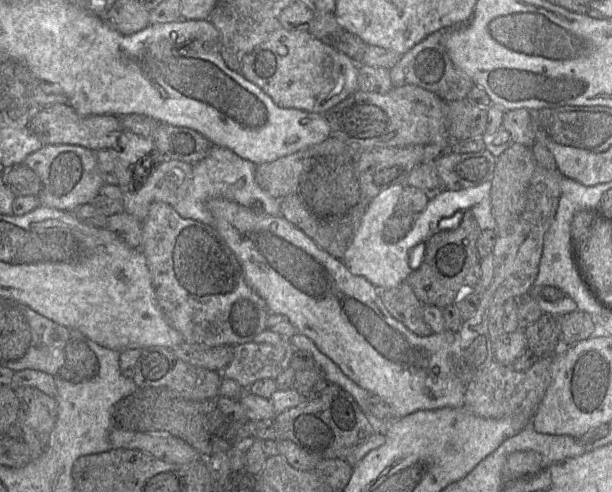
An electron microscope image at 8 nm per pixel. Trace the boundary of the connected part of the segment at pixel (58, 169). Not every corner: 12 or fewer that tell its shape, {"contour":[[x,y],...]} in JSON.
{"contour":[[43,145],[23,164],[40,205],[72,212],[104,185],[95,152]]}

